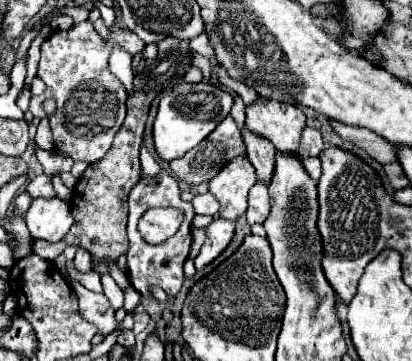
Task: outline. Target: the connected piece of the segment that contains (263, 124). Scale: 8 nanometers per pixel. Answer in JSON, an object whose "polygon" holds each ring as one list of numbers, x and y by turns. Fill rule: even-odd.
{"polygon":[[258,99,256,103,246,105,246,127,272,141,278,151,296,153,304,125,304,111,292,103]]}

